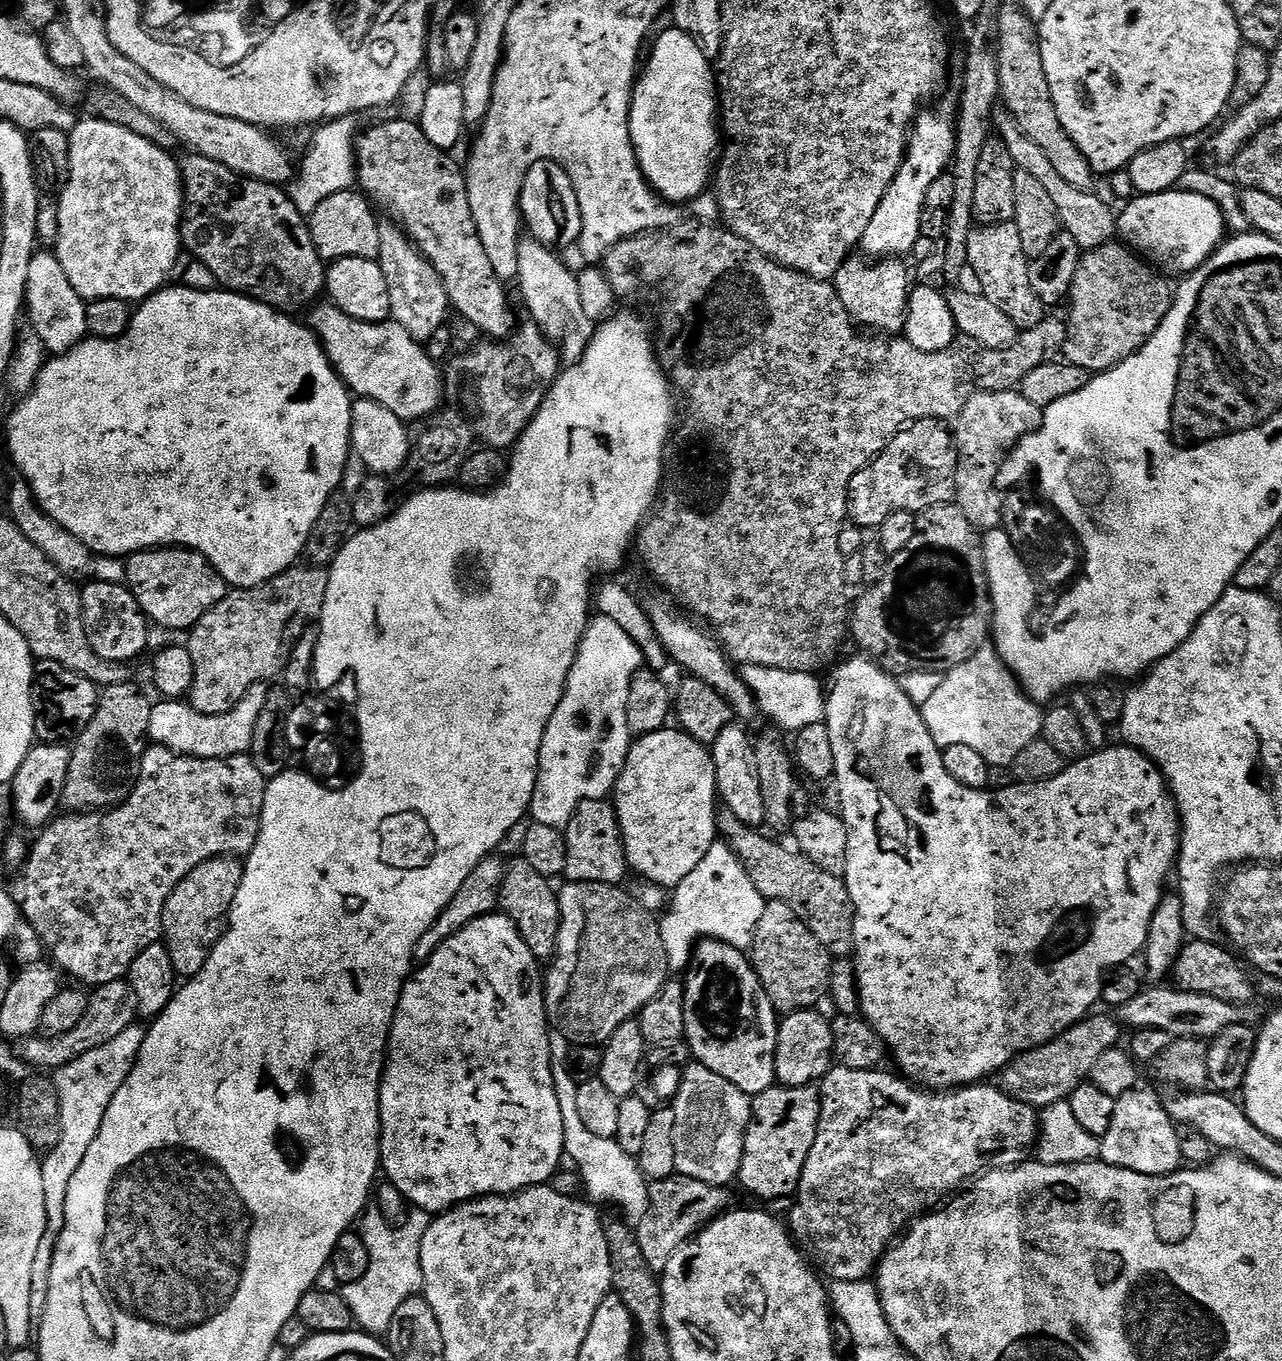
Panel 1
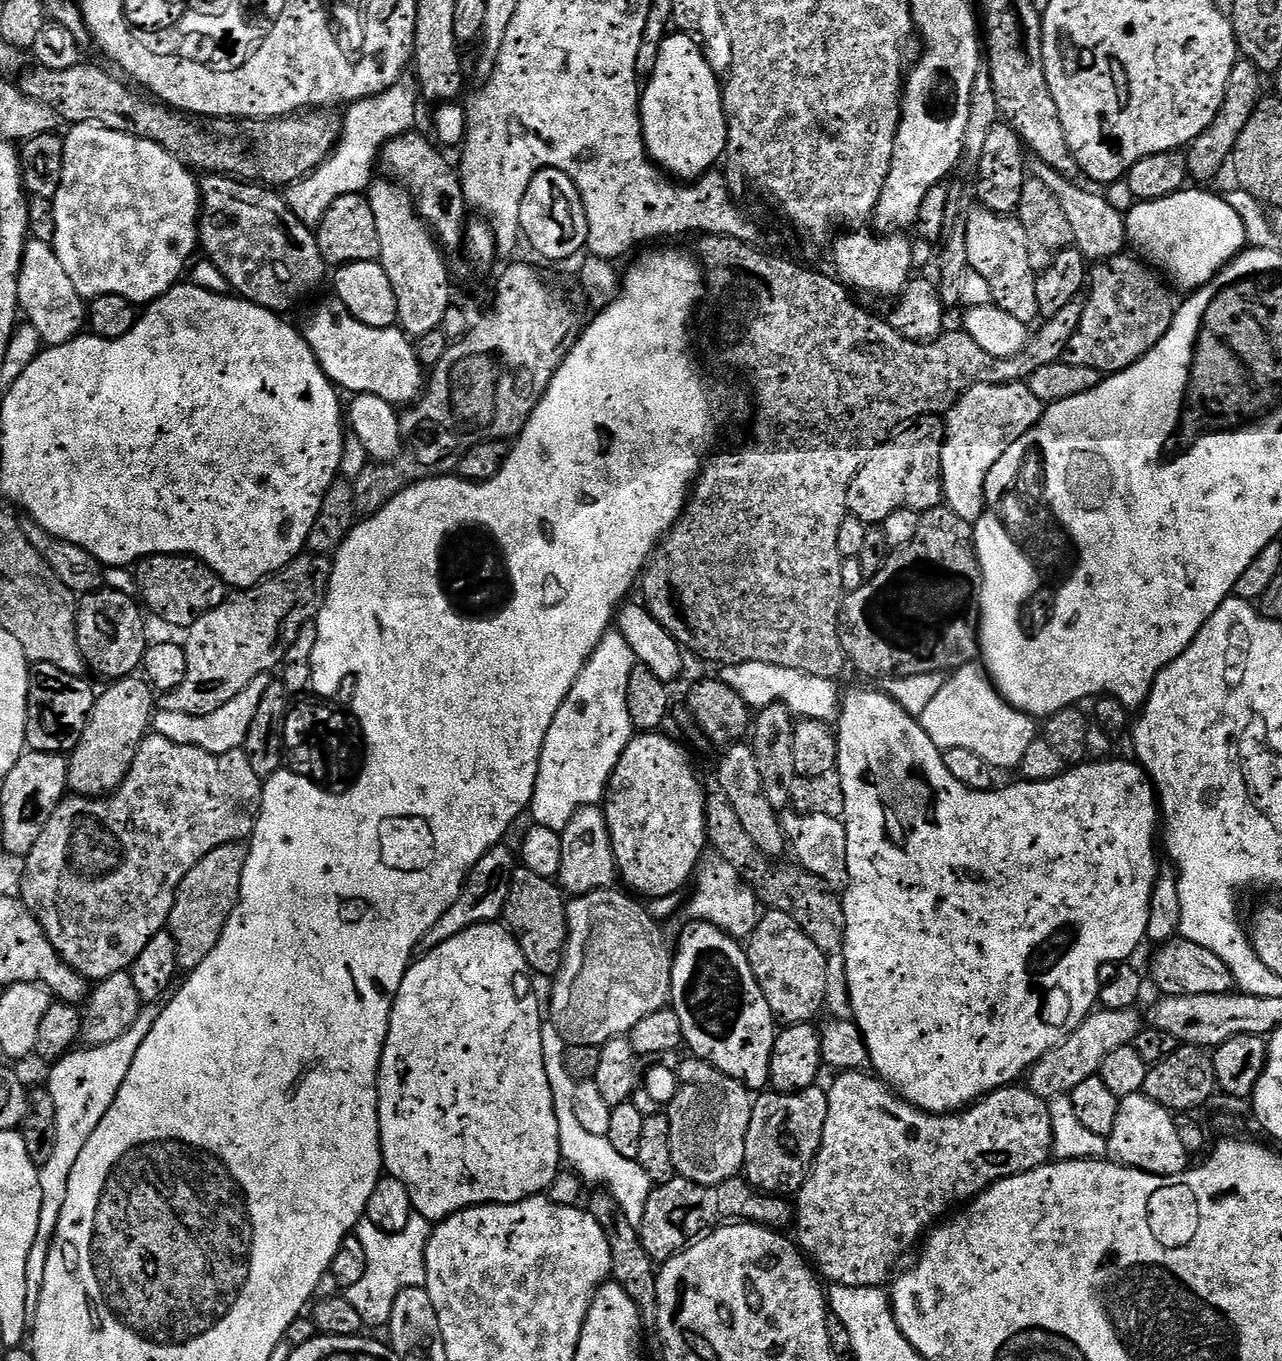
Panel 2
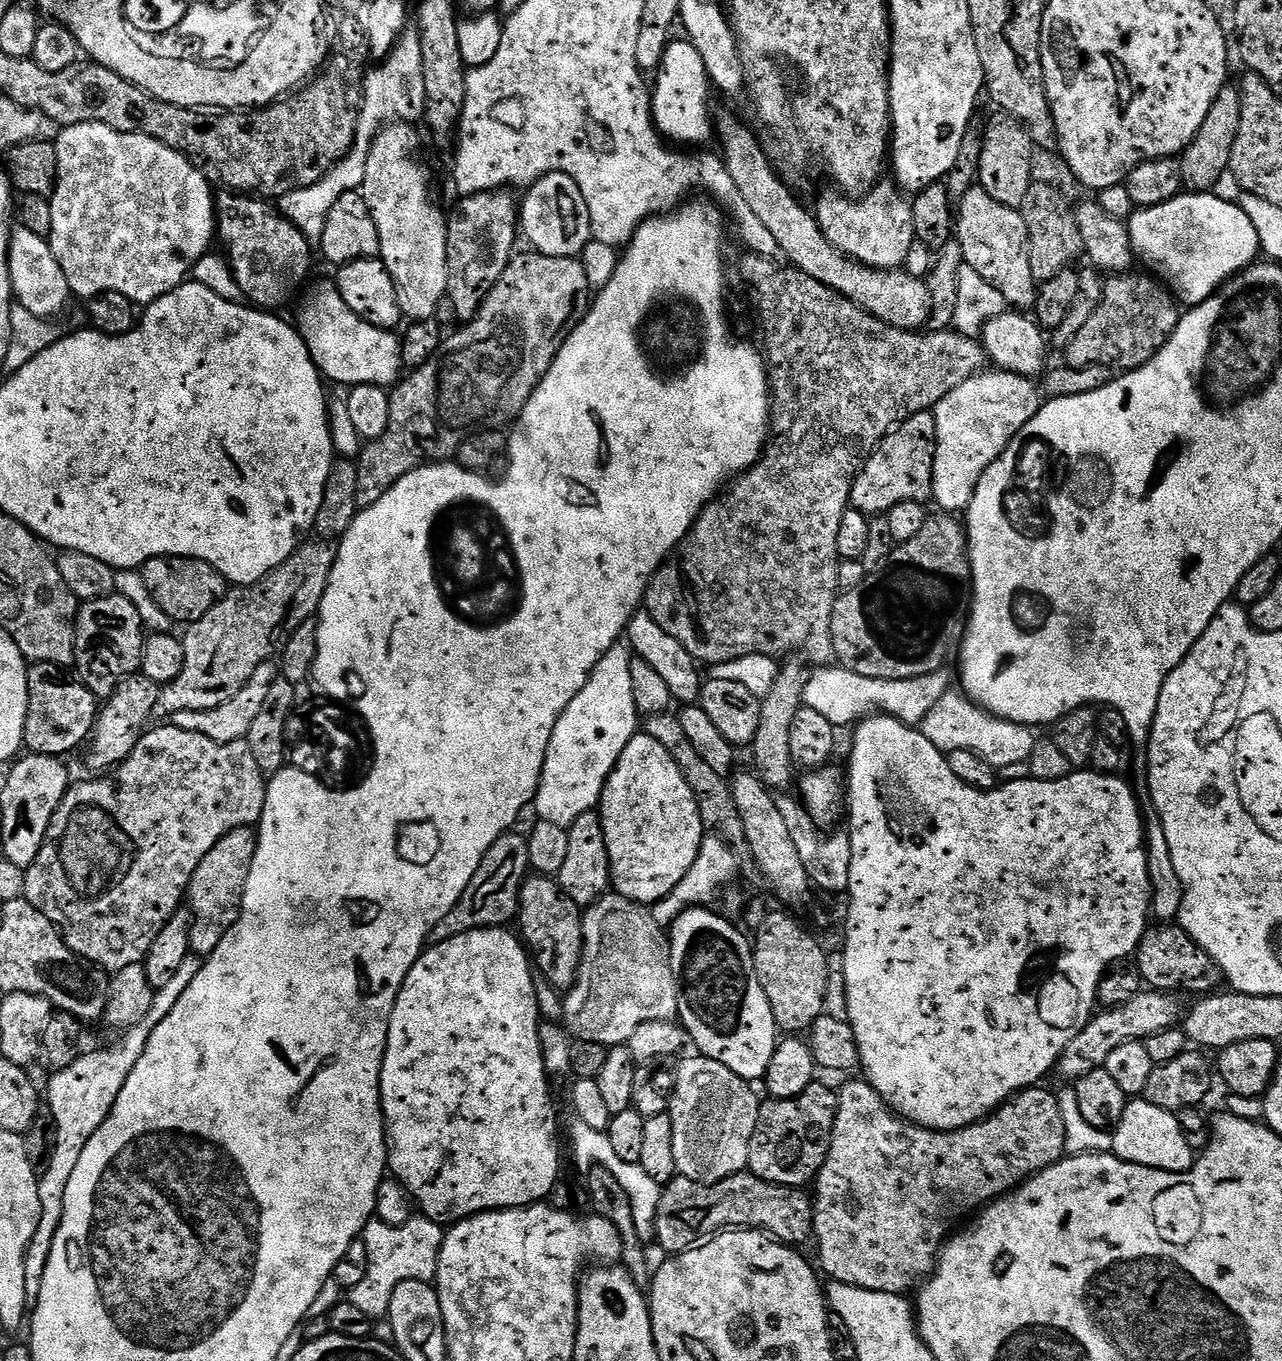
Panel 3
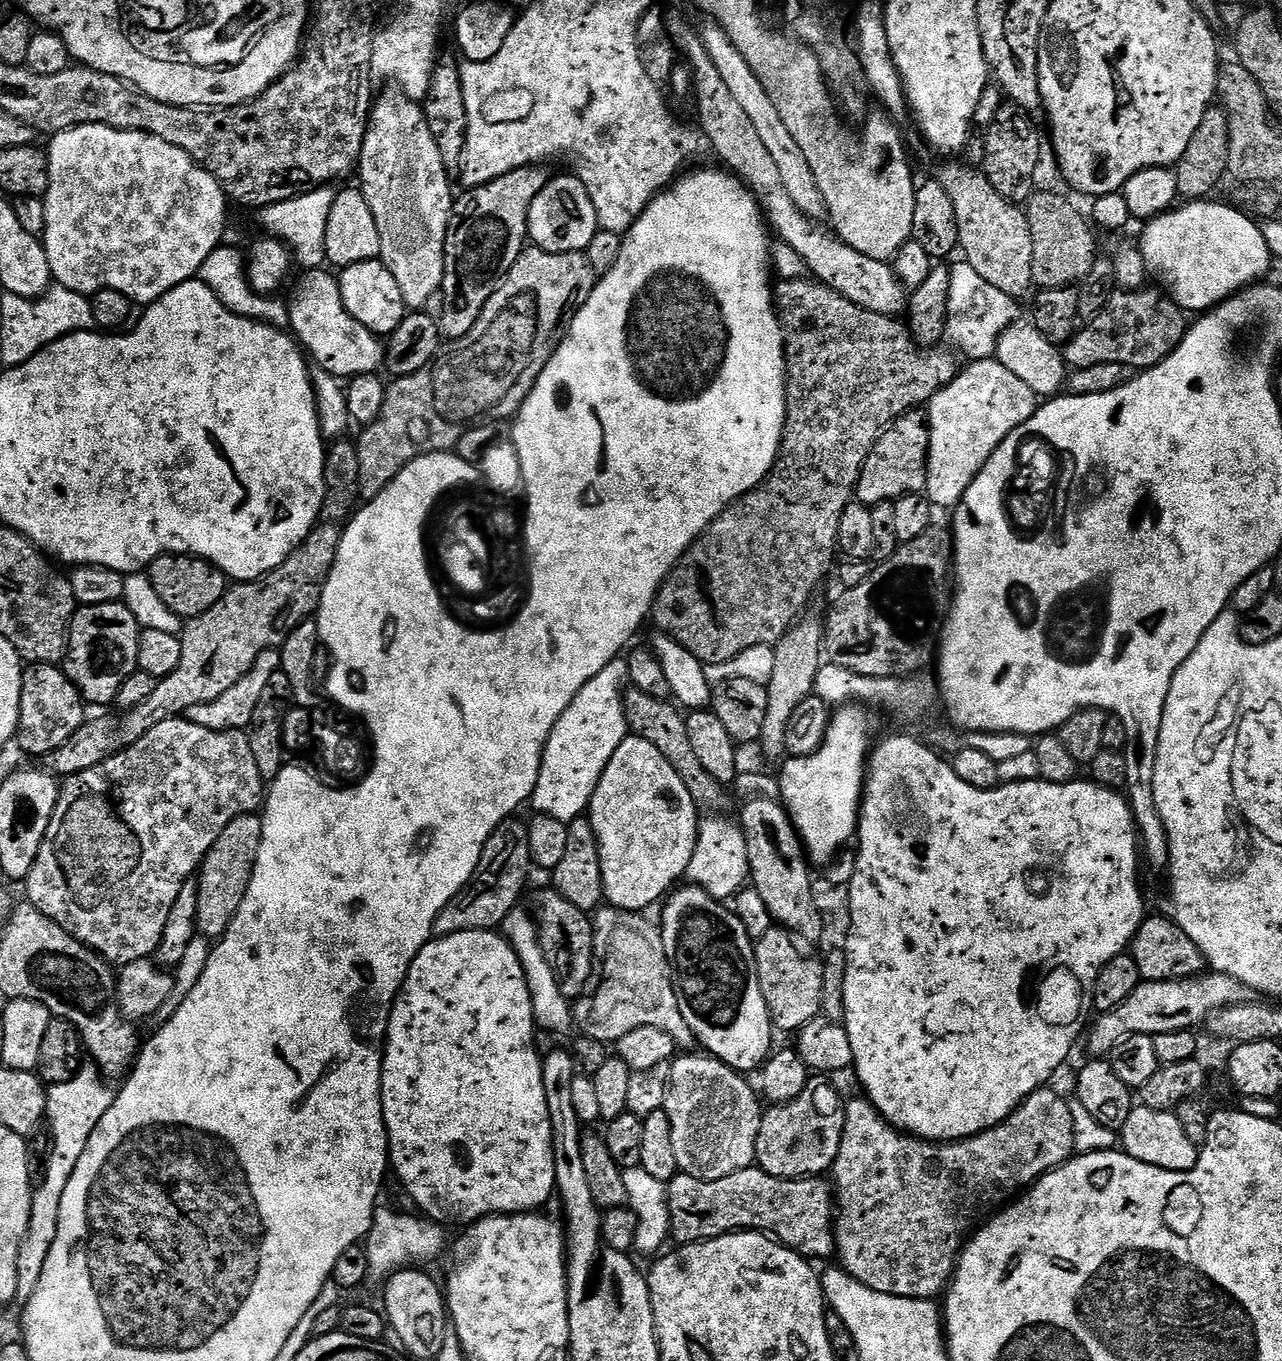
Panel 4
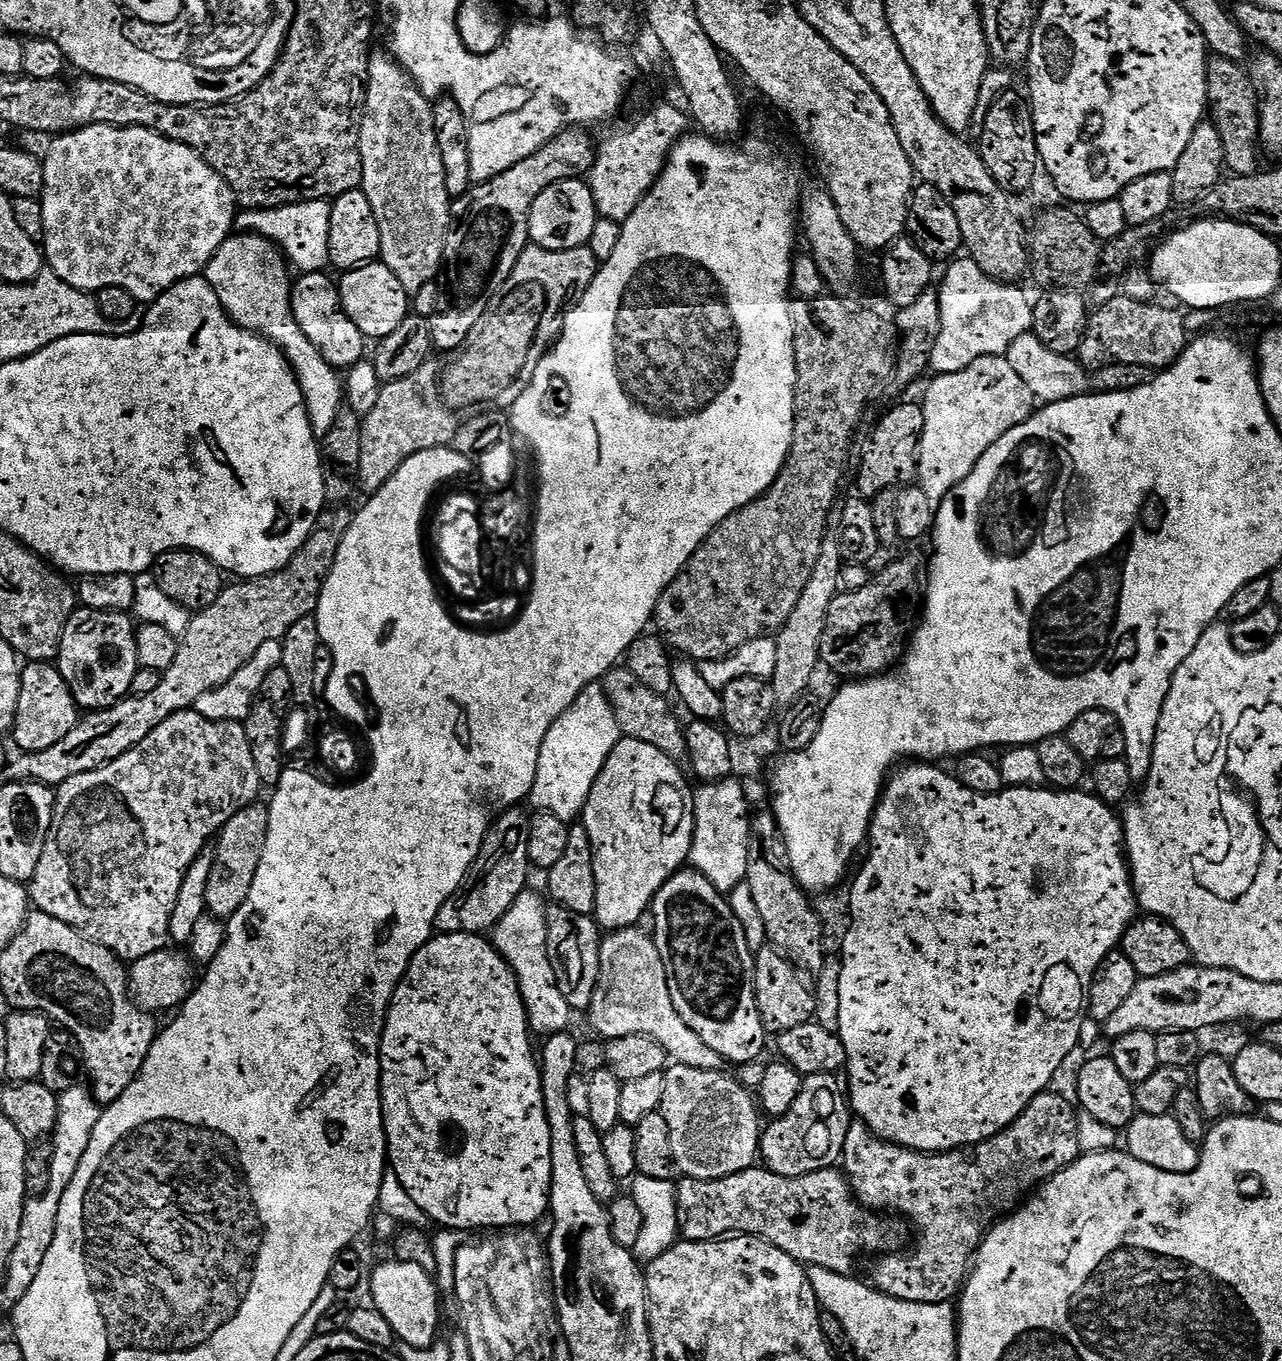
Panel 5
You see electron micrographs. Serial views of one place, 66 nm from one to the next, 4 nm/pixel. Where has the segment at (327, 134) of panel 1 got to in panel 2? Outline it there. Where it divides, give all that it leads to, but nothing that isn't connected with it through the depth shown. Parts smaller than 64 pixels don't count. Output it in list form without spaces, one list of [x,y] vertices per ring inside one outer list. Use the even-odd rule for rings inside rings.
[[[397,82],[384,92],[367,100],[358,100],[347,105],[340,125],[340,139],[336,147],[309,176],[295,180],[283,189],[282,195],[294,210],[294,214],[304,224],[315,226],[322,222],[326,210],[342,194],[367,193],[373,179],[372,167],[377,167],[382,147],[395,136],[402,136],[413,127],[412,119],[416,116],[416,100],[418,92],[411,83]]]

